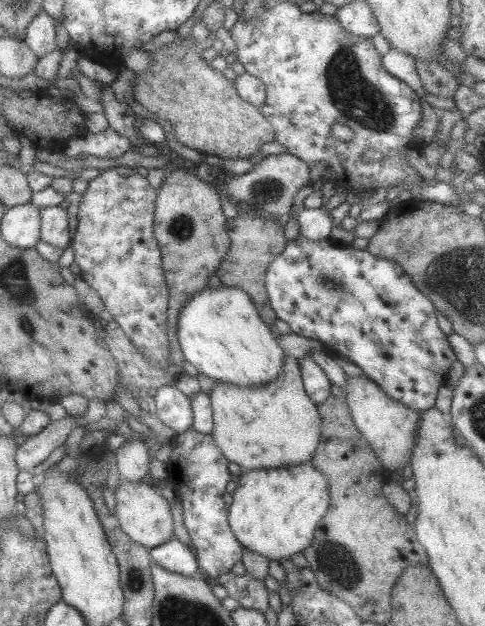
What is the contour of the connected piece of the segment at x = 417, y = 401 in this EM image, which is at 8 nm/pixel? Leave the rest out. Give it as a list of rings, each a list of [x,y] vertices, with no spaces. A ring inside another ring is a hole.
[[[299,235],[293,240],[287,241],[281,254],[273,258],[269,263],[269,267],[267,267],[267,271],[265,272],[264,286],[268,297],[267,300],[269,300],[270,308],[273,310],[276,319],[288,324],[292,334],[321,342],[331,353],[351,361],[363,371],[365,377],[376,382],[377,386],[381,388],[389,398],[397,400],[397,402],[402,403],[405,407],[419,412],[434,407],[436,392],[441,384],[443,384],[443,380],[445,380],[445,376],[448,374],[449,367],[456,357],[448,344],[447,337],[439,330],[435,316],[437,311],[433,307],[433,304],[427,297],[419,292],[413,285],[413,282],[411,282],[408,274],[405,274],[395,261],[373,256],[367,250],[359,250],[353,247],[338,247],[333,245],[329,239],[314,241],[307,240],[305,237]]]

